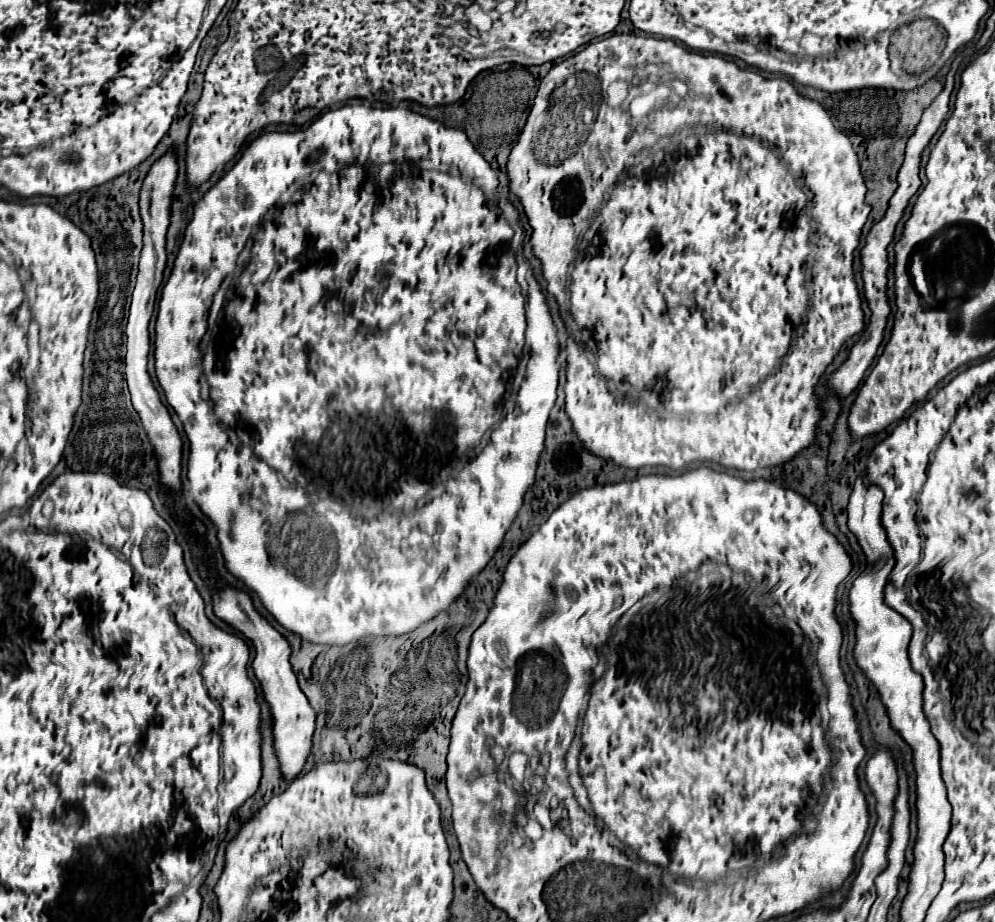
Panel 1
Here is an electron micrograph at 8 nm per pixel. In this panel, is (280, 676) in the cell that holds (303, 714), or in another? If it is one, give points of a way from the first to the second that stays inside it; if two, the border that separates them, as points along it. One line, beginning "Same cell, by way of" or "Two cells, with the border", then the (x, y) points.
Same cell, by way of (294, 694)

